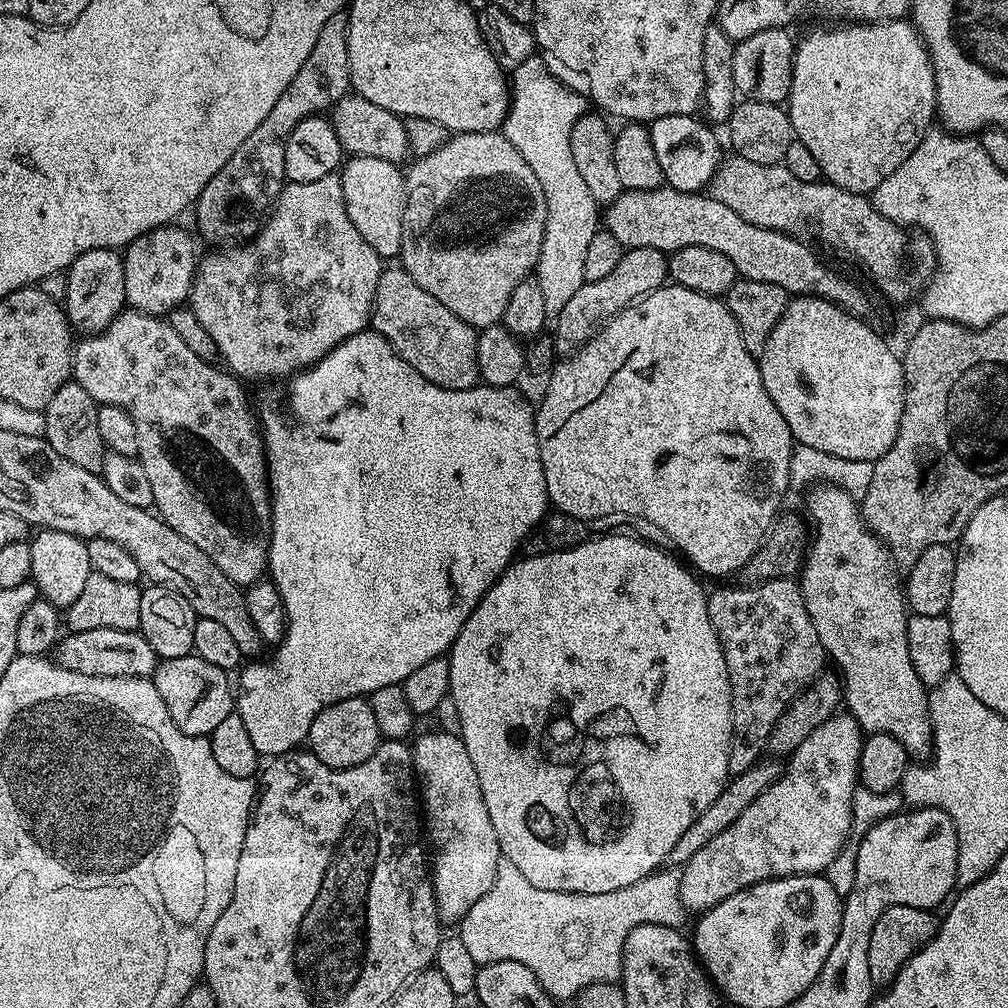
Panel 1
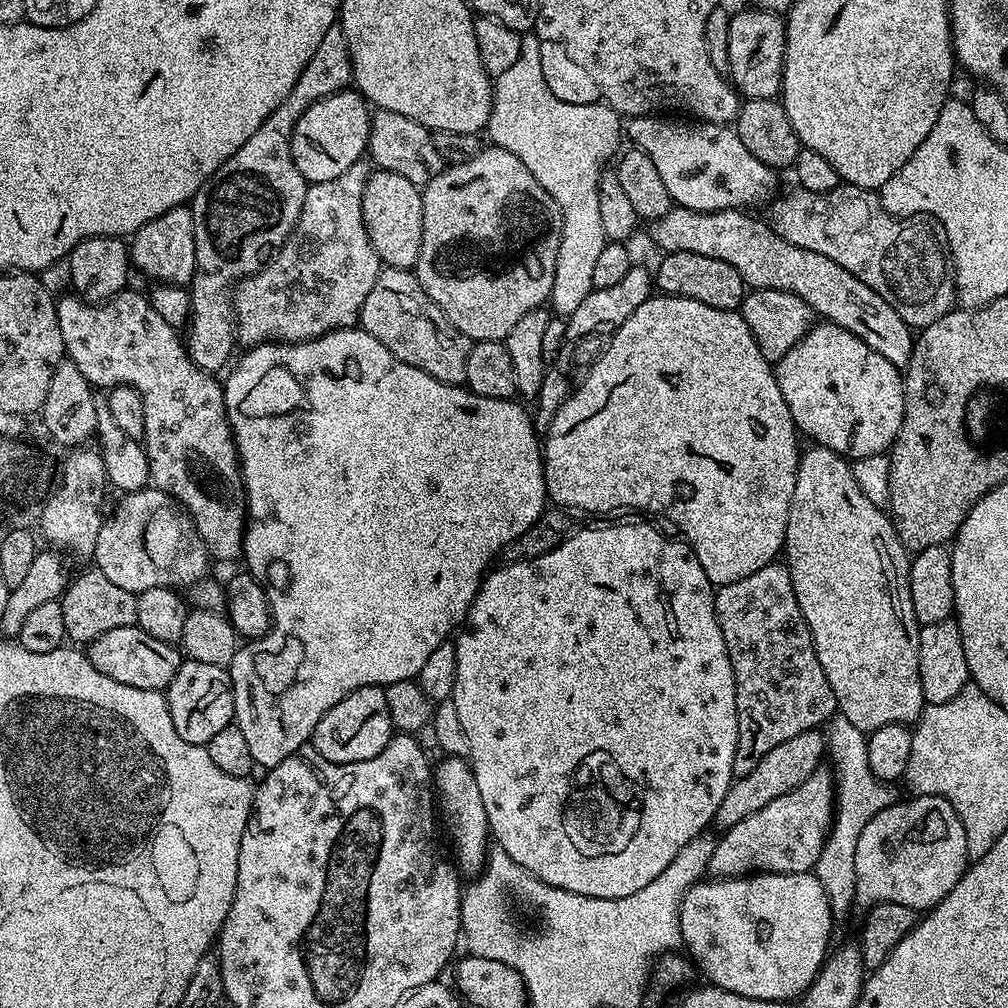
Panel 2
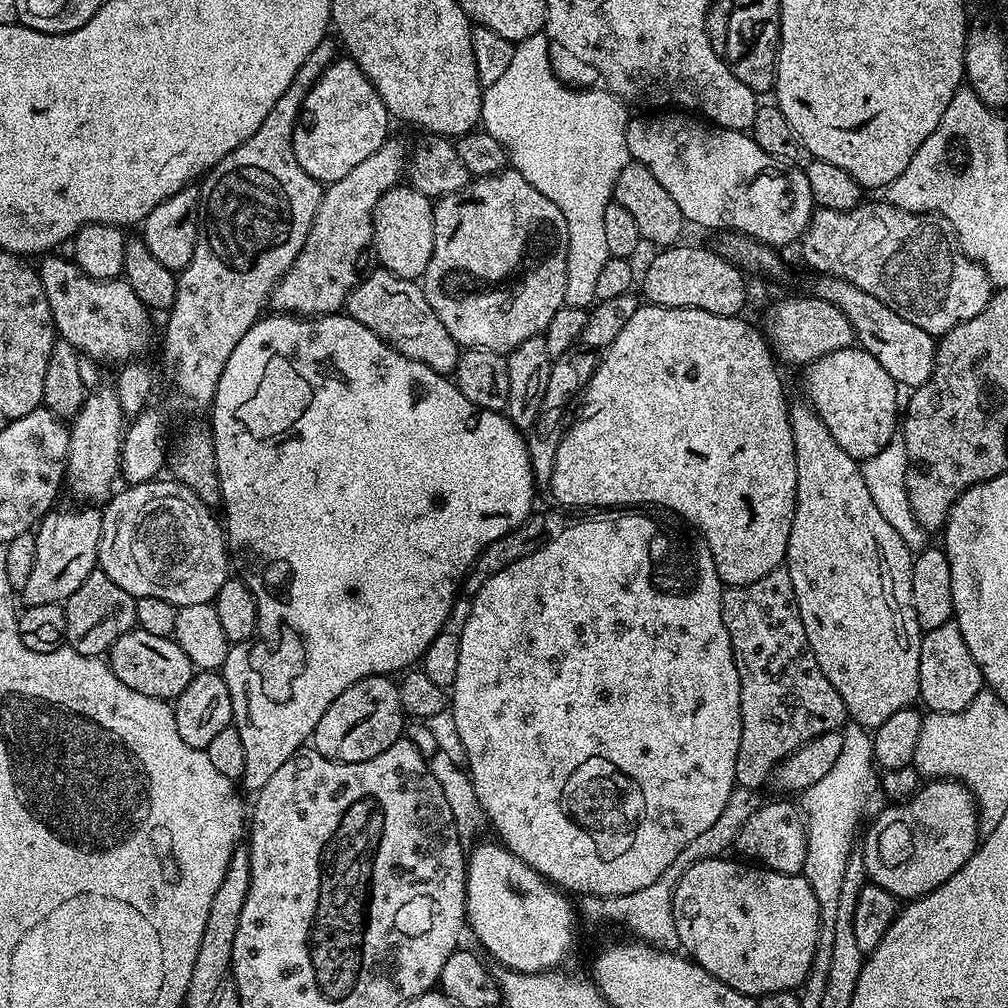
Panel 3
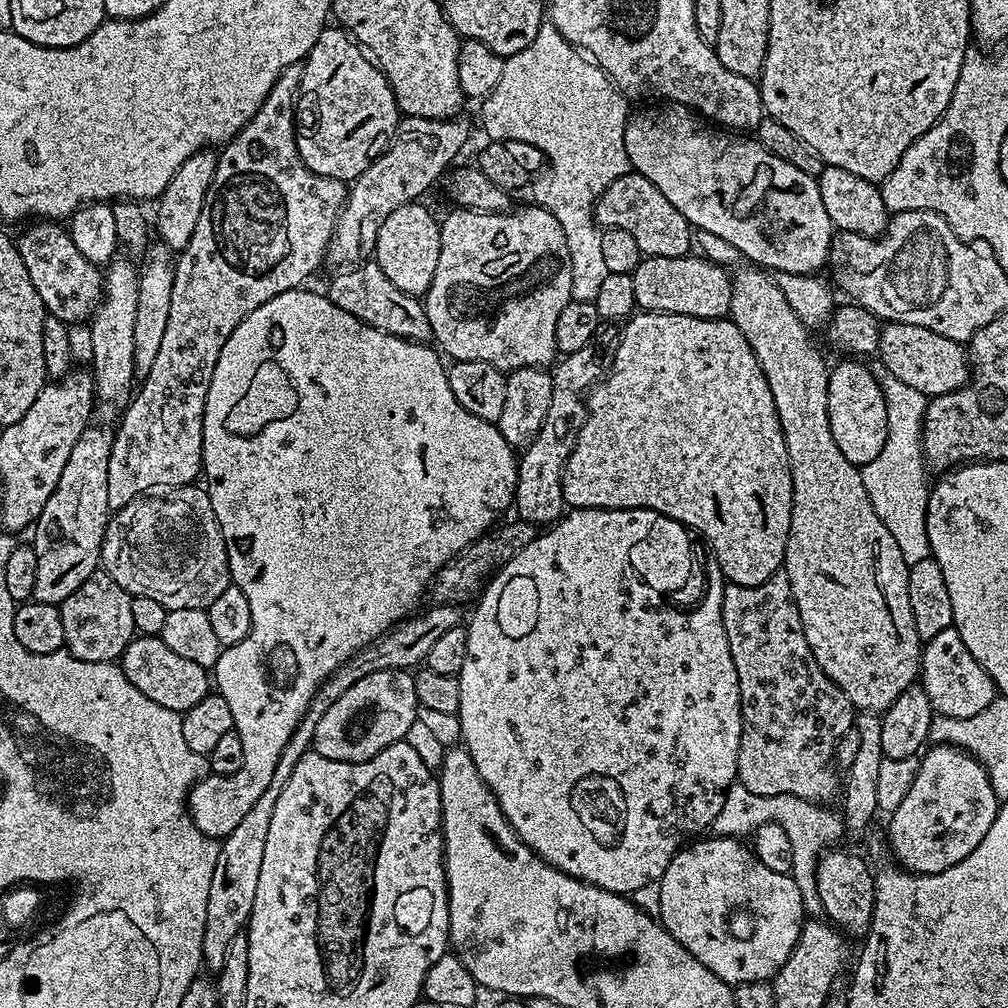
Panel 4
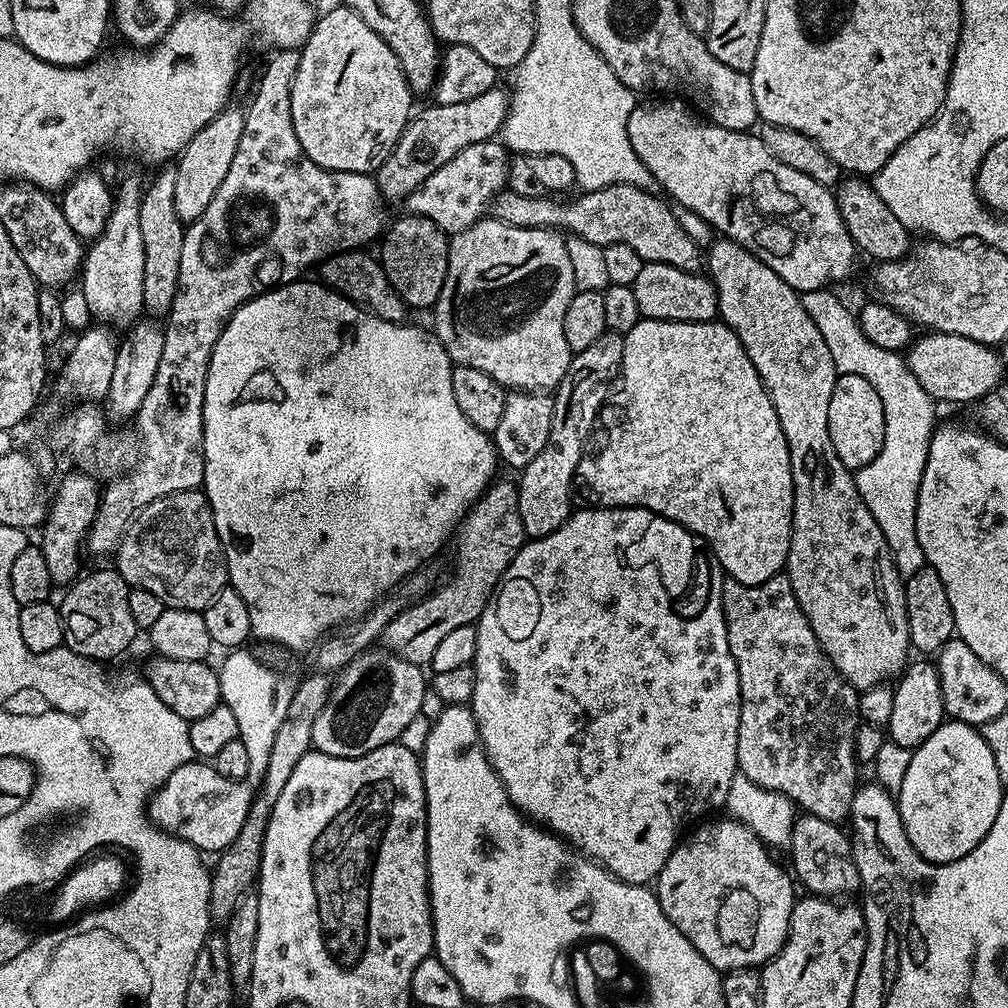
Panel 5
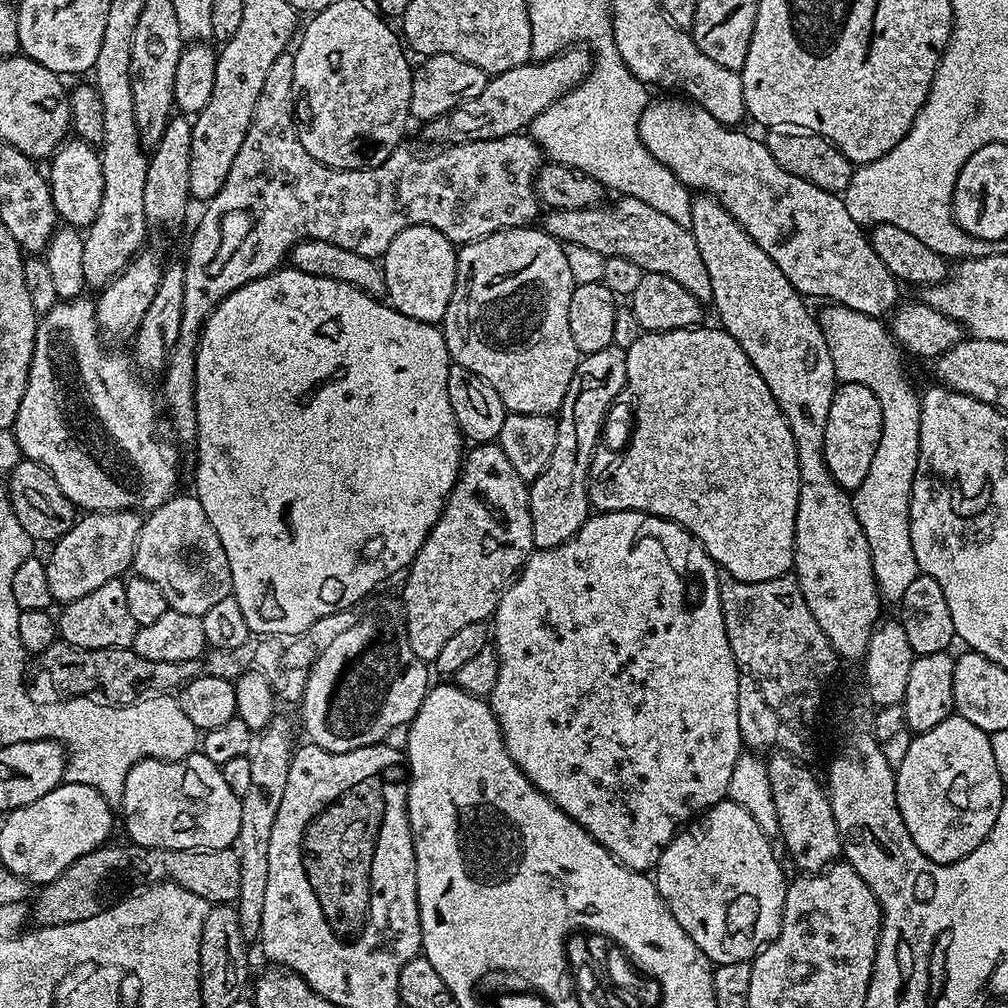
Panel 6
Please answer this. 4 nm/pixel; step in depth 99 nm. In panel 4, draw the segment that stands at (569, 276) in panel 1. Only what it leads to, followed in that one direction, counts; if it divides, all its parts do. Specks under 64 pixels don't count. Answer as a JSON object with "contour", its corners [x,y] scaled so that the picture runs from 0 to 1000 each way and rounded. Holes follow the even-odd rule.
{"contour":[[[542,22],[522,50],[501,59],[498,77],[488,92],[480,96],[478,106],[476,119],[480,122],[480,131],[485,140],[513,139],[538,149],[542,166],[529,178],[526,191],[535,205],[546,208],[546,212],[554,216],[554,224],[558,224],[558,232],[562,232],[562,248],[565,248],[567,297],[590,300],[603,271],[597,260],[597,227],[591,220],[591,201],[609,177],[617,177],[625,170],[619,144],[619,126],[625,114],[624,100],[594,63],[562,42],[562,38],[558,38],[558,34],[554,34],[554,30]]]}

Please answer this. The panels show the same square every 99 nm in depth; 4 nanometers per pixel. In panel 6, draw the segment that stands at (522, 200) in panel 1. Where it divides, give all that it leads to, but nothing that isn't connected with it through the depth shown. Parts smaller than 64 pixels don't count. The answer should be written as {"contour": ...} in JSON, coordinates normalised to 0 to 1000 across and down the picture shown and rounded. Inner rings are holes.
{"contour":[[[539,225],[503,226],[477,238],[455,243],[452,251],[450,292],[446,296],[446,304],[442,304],[442,312],[438,318],[440,338],[444,344],[447,360],[462,363],[462,367],[470,367],[470,371],[474,371],[474,375],[486,379],[486,383],[490,383],[494,395],[498,395],[504,409],[538,411],[539,413],[555,410],[558,399],[562,395],[562,387],[565,387],[565,375],[569,375],[569,367],[575,362],[577,352],[573,343],[569,343],[569,335],[565,331],[565,292],[571,287],[571,284],[569,276],[565,272],[565,263],[562,260],[560,243],[555,238],[551,238],[545,230],[541,230]]]}

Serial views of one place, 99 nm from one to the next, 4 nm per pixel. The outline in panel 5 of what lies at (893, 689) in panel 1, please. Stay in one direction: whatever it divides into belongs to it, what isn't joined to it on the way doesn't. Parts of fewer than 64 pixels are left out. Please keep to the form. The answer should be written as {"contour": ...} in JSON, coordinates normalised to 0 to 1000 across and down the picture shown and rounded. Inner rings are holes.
{"contour":[[[721,236],[707,237],[700,247],[700,270],[712,292],[713,316],[721,325],[728,327],[728,331],[732,335],[732,339],[736,339],[744,359],[748,359],[748,367],[752,367],[752,371],[758,377],[764,399],[772,411],[772,419],[776,419],[776,431],[780,431],[780,438],[784,446],[786,489],[788,490],[786,533],[784,534],[780,569],[788,581],[788,589],[792,593],[815,645],[823,653],[823,657],[831,665],[833,672],[850,685],[869,683],[875,678],[892,672],[903,655],[903,650],[901,651],[901,647],[903,648],[901,610],[899,609],[899,589],[897,588],[898,576],[895,574],[893,566],[887,562],[883,542],[879,542],[879,534],[875,534],[875,526],[871,526],[871,518],[867,518],[867,510],[863,510],[863,506],[859,506],[859,498],[855,498],[855,494],[851,490],[848,471],[839,462],[835,462],[835,454],[831,454],[831,450],[827,450],[827,438],[823,438],[823,423],[821,422],[823,391],[827,391],[827,379],[831,372],[827,363],[827,355],[823,355],[823,347],[815,335],[815,327],[812,327],[812,323],[808,323],[808,315],[804,315],[804,312],[800,312],[800,304],[796,304],[794,299],[795,291],[788,289],[780,280],[776,280],[776,276],[772,276],[772,272],[768,272],[768,268],[764,268],[764,264],[760,264],[760,260],[753,258],[747,250],[732,244],[732,240]]]}

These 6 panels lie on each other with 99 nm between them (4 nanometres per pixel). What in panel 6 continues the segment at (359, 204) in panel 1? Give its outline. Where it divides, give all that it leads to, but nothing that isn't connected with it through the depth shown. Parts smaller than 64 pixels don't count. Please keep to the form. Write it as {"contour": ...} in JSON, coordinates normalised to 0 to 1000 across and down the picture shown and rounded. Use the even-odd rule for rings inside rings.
{"contour":[[[403,224],[403,228],[387,240],[379,255],[384,301],[403,312],[403,315],[436,322],[450,292],[453,249],[453,243],[444,238],[442,232],[431,228],[431,224]]]}

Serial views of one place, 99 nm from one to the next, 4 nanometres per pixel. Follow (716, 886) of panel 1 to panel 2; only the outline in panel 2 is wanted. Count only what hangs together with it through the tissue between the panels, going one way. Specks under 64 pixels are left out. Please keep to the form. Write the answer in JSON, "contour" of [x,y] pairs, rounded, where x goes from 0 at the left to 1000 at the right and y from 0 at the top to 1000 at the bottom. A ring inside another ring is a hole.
{"contour":[[[811,762],[796,780],[776,788],[776,792],[768,792],[744,812],[736,812],[732,819],[721,822],[710,834],[702,865],[716,873],[756,865],[806,865],[825,823],[829,801],[827,770],[819,762]]]}

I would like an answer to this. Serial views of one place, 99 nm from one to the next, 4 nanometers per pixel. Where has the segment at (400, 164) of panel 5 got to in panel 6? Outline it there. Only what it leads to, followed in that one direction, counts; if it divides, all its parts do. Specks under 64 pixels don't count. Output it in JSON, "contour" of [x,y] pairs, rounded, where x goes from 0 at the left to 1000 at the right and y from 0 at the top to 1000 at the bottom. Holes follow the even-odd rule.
{"contour":[[[568,46],[546,60],[533,60],[510,65],[510,69],[491,72],[474,97],[466,97],[466,101],[456,104],[449,111],[420,120],[421,135],[427,142],[433,143],[429,145],[443,145],[519,132],[528,119],[534,117],[534,113],[565,88],[572,87],[586,69],[586,55],[578,47]]]}

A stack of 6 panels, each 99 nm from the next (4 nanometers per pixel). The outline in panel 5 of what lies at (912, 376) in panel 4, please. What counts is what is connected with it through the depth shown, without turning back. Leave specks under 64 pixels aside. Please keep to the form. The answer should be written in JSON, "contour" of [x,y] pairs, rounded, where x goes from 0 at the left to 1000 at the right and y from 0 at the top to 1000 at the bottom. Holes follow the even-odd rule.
{"contour":[[[921,327],[913,332],[906,336],[900,346],[899,356],[903,367],[907,367],[907,375],[915,379],[915,387],[919,387],[926,397],[963,402],[982,391],[997,376],[996,361],[987,344],[971,341],[950,331]]]}

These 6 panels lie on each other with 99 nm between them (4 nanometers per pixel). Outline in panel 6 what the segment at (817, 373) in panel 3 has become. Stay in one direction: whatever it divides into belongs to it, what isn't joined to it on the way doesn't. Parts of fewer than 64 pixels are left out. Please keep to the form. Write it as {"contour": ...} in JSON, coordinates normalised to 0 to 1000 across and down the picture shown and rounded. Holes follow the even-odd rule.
{"contour":[[[833,381],[823,399],[823,415],[819,415],[817,436],[817,457],[831,482],[838,486],[855,482],[855,474],[859,474],[863,458],[867,458],[874,435],[875,403],[871,403],[871,395],[867,395],[867,390],[854,381]]]}

